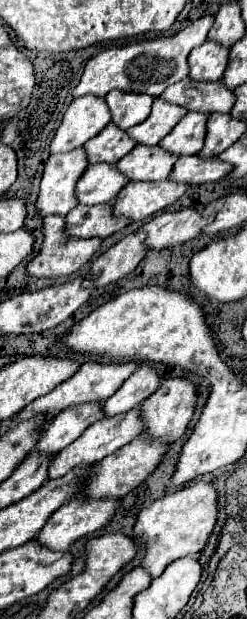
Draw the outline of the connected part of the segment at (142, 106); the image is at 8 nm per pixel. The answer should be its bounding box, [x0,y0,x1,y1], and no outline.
[104,90,154,130]

